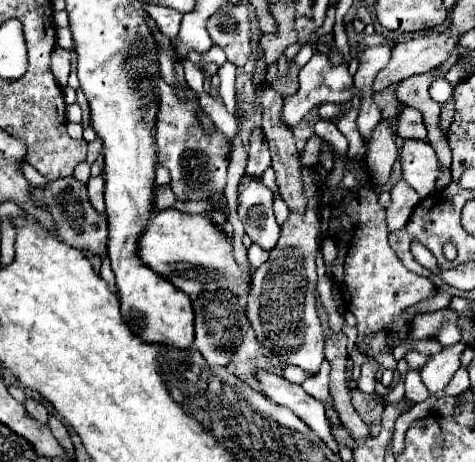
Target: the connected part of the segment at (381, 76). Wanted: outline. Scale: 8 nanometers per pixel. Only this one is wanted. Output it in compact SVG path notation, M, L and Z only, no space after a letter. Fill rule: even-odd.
M449 30L431 32L429 36L395 44L389 64L375 76L373 92L381 92L409 76L423 74L441 66L457 46L459 38L451 36Z

